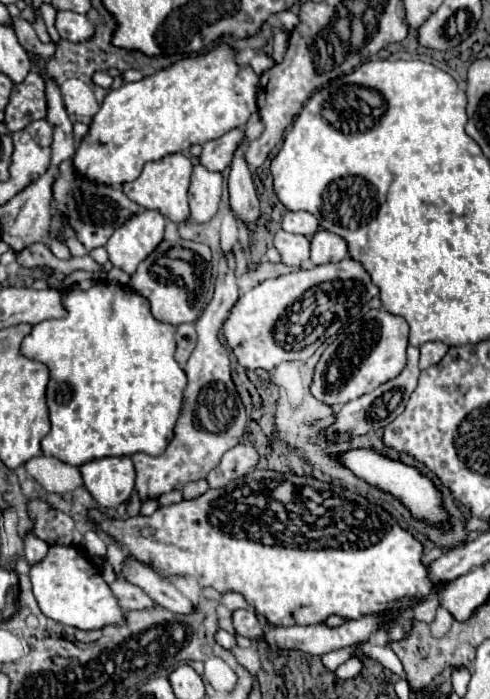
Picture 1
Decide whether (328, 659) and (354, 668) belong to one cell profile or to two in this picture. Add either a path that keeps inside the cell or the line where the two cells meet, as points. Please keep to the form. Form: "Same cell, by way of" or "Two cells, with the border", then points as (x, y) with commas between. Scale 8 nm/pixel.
Two cells, with the border (334, 672), (337, 670), (337, 667), (339, 667), (339, 665), (342, 665), (343, 663), (345, 663), (345, 661), (348, 661), (351, 657), (355, 656)

